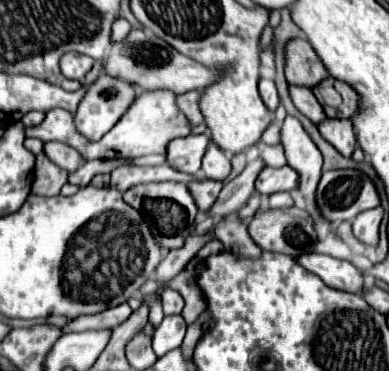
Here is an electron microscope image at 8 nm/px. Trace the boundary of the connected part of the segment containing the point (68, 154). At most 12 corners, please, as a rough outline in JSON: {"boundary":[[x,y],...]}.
{"boundary":[[58,141],[44,143],[50,161],[66,171],[82,165],[82,155]]}

